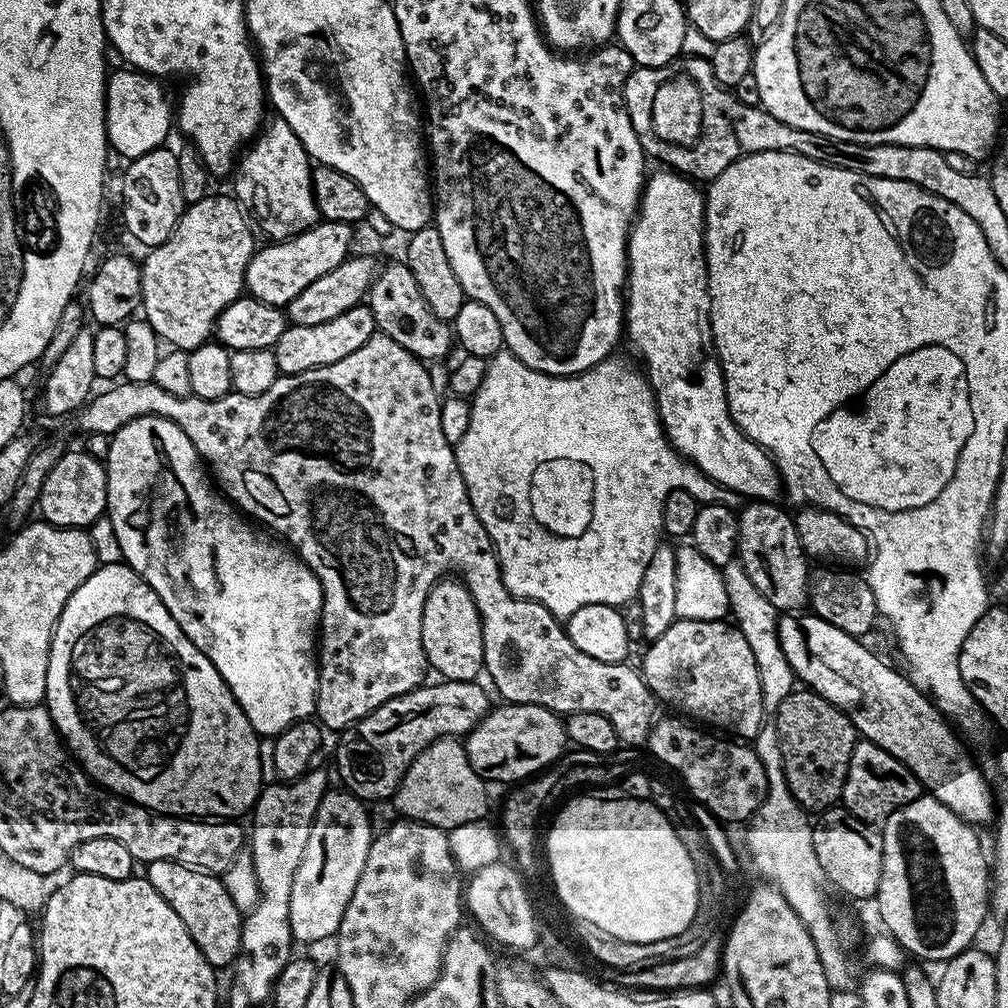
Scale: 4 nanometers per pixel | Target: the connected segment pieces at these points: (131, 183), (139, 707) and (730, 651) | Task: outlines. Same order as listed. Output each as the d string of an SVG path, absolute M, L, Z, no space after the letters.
M161 146L142 154L127 167L124 172L124 228L138 243L145 244L145 249L151 250L170 238L186 207L182 198L182 182L178 182L178 158L173 149Z
M121 562L118 564L100 564L96 571L70 594L66 606L56 623L56 632L52 635L52 645L48 655L46 670L46 707L56 724L69 752L77 764L100 785L118 796L125 797L133 804L140 804L154 812L185 818L240 818L247 813L260 796L260 744L258 734L250 726L244 711L238 706L234 694L226 686L222 674L186 638L186 634L174 622L170 610L158 598L158 594L139 576L134 569Z
M677 618L662 638L651 641L647 647L642 675L648 684L648 691L657 701L665 700L681 708L676 710L693 721L713 724L708 726L735 734L748 742L755 741L764 721L762 682L758 678L758 666L754 662L750 642L746 642L735 623L727 619Z

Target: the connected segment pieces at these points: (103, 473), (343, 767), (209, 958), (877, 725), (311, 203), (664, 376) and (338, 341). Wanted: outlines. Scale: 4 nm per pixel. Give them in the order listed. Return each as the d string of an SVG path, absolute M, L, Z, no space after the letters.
M83 450L67 451L42 488L38 510L56 528L88 528L107 511L108 476L105 465Z
M446 680L429 683L366 714L339 733L336 768L344 779L343 787L365 802L395 797L396 789L408 768L435 740L460 738L482 722L490 711L488 696L476 680Z
M154 860L148 865L147 880L162 898L182 918L182 926L190 930L190 938L202 950L206 962L217 970L231 965L240 955L240 930L242 927L242 910L234 906L226 890L223 879L212 876L209 872L199 872L197 868L187 868L173 860Z
M814 614L804 615L781 615L776 625L780 649L782 654L786 654L786 662L790 662L792 673L795 674L797 681L805 689L817 692L838 710L846 713L863 739L882 746L886 754L894 754L898 762L902 762L920 779L921 789L927 795L942 802L942 806L949 808L967 824L981 826L980 824L990 823L991 825L994 820L992 788L988 785L987 778L980 773L979 766L972 761L971 754L964 749L963 742L956 737L957 729L939 712L935 703L923 692L919 692L905 673L903 676L898 669L891 668L882 657L875 656L864 645L863 639L846 634L846 630L838 630L838 626Z
M271 120L267 121L262 135L253 139L239 157L234 172L234 199L254 225L255 231L265 236L265 241L279 242L302 234L307 228L315 228L321 215L312 193L314 164L308 151L285 120Z
M660 170L647 177L632 231L628 233L628 279L626 281L626 340L636 347L639 363L656 393L659 427L673 450L715 484L729 488L752 502L776 502L782 496L782 481L776 464L765 448L752 441L734 421L728 409L726 386L716 348L712 345L712 327L708 311L708 267L704 257L705 193L675 170Z
M367 306L346 310L346 314L330 322L322 322L322 326L310 326L309 328L289 326L285 328L282 338L278 338L274 349L278 370L285 376L293 376L299 372L333 364L346 358L346 354L354 354L358 346L365 344L371 336L377 335L377 332L372 311Z

